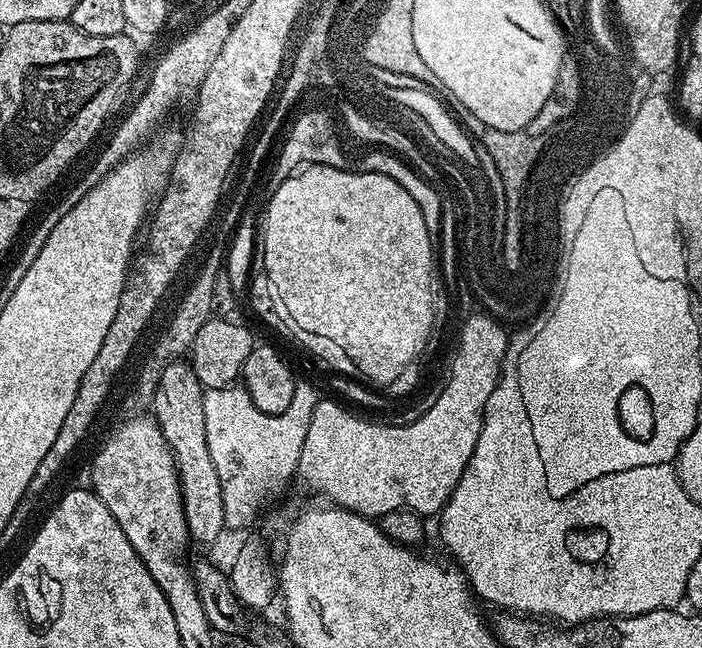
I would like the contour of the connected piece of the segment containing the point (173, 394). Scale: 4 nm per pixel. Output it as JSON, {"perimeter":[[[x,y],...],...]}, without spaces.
{"perimeter":[[[176,362],[166,368],[157,387],[156,393],[154,394],[150,412],[156,423],[160,425],[162,434],[166,438],[166,442],[172,451],[172,457],[176,463],[176,472],[180,475],[180,493],[184,499],[184,513],[188,519],[188,533],[195,541],[198,539],[201,540],[202,543],[208,544],[211,540],[218,539],[220,531],[225,531],[226,528],[224,523],[224,507],[222,506],[222,482],[218,482],[218,470],[214,470],[214,458],[210,458],[210,446],[206,446],[206,414],[202,414],[202,398],[204,397],[204,389],[200,387],[200,383],[198,382],[198,378],[195,376],[192,367],[188,367],[187,365],[182,366],[182,364],[183,363]]]}

